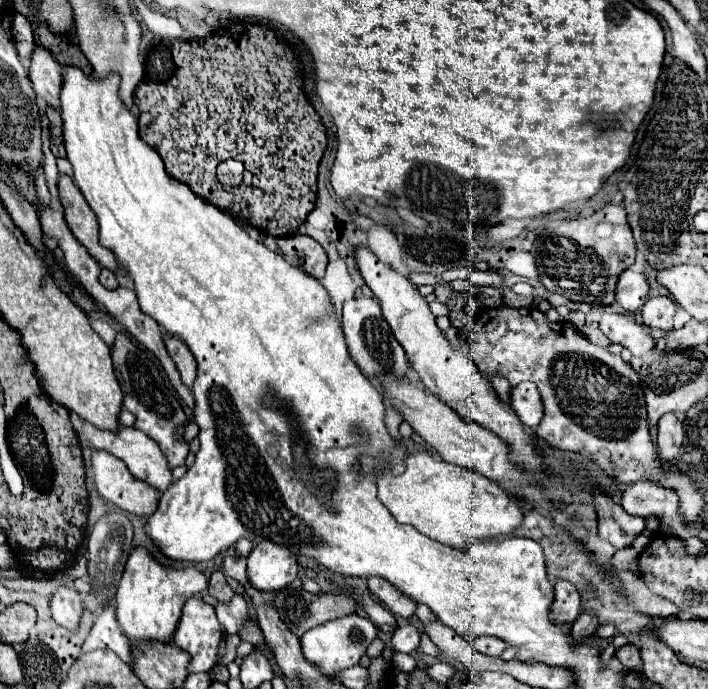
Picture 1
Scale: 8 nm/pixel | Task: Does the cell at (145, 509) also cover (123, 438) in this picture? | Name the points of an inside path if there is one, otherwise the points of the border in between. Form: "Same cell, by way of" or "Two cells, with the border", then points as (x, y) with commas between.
Two cells, with the border (96, 449), (111, 452), (116, 458), (123, 460), (128, 470), (138, 480), (143, 480), (146, 484), (150, 484), (151, 487), (159, 490), (160, 494)

